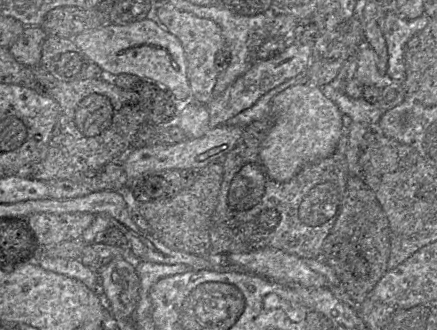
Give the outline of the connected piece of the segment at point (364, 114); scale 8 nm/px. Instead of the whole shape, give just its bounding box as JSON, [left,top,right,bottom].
[321,84,384,124]

